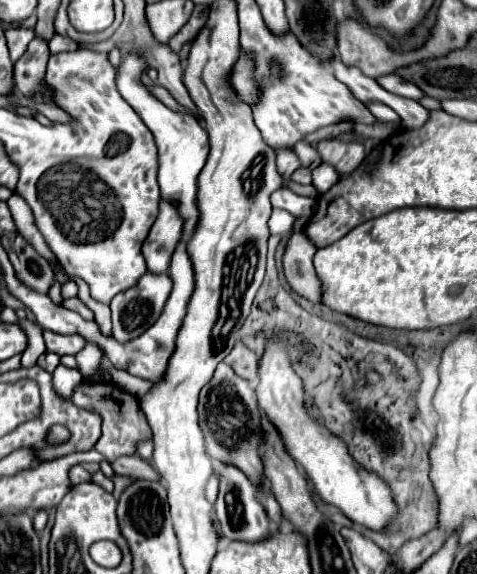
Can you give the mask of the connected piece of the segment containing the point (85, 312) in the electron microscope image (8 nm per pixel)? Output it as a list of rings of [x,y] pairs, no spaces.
[[[74,297],[74,299],[64,299],[60,305],[62,305],[62,307],[66,307],[66,309],[70,309],[70,311],[80,313],[84,319],[92,319],[92,317],[94,317],[94,315],[92,315],[92,311],[90,311],[90,309],[88,309],[80,299],[76,299],[76,297]]]

